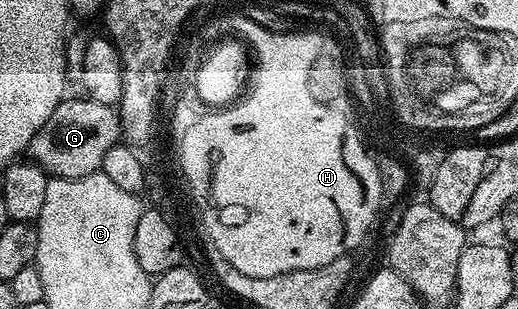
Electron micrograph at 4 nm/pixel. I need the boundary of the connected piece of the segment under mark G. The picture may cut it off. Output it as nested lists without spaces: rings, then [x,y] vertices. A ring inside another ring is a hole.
[[[86,96],[78,97],[68,97],[59,103],[53,116],[49,116],[37,136],[33,136],[29,147],[30,161],[53,178],[80,178],[96,173],[102,167],[105,152],[121,138],[119,112],[115,106],[97,104],[97,100]]]

